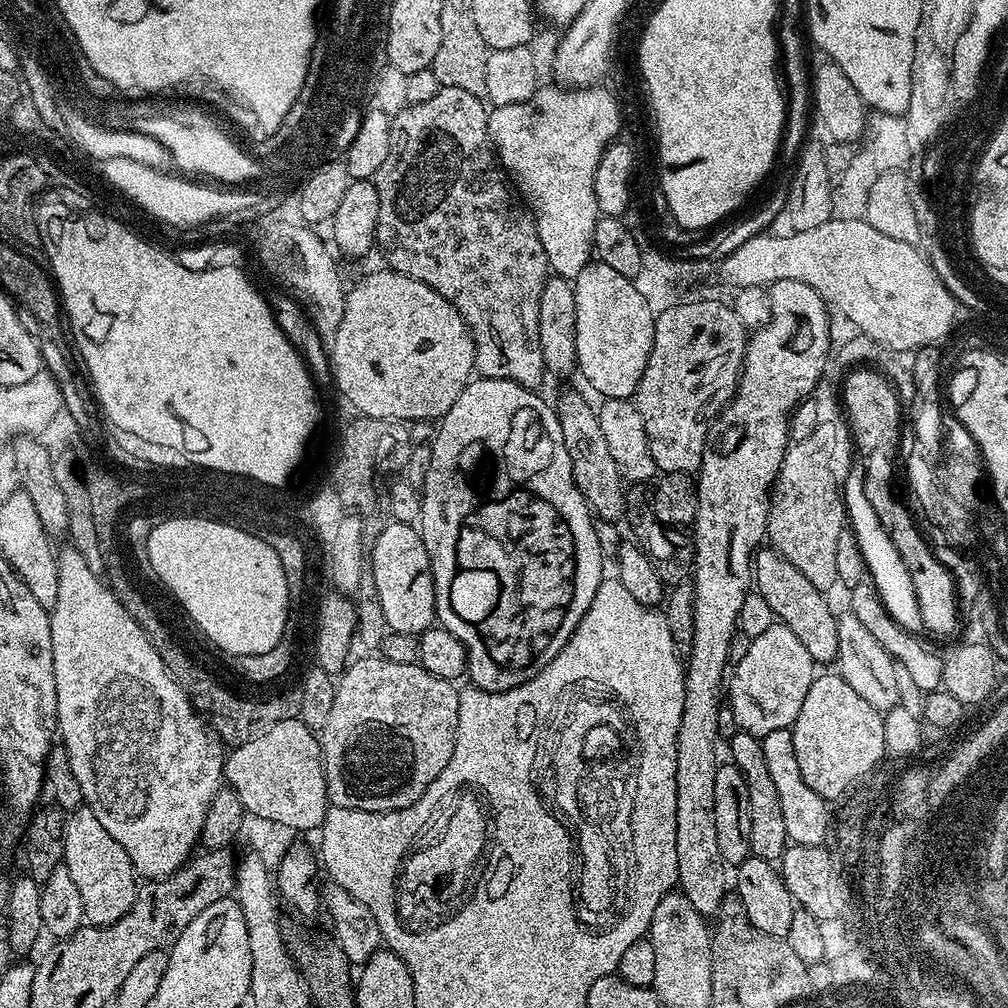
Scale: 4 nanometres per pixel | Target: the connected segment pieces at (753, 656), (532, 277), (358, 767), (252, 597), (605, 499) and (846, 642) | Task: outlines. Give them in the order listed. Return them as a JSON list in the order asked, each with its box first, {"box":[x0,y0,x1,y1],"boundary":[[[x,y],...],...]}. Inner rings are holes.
[{"box":[726,622,817,738],"boundary":[[[779,622],[772,624],[770,630],[752,637],[750,651],[731,669],[726,704],[732,707],[735,727],[761,738],[770,734],[770,730],[791,728],[817,675],[816,661],[810,658],[806,646],[798,642],[794,630]]]},{"box":[374,87,550,390],"boundary":[[[440,87],[434,98],[408,104],[392,117],[390,154],[386,154],[386,162],[374,177],[378,190],[376,244],[391,271],[426,282],[430,290],[438,290],[462,314],[476,344],[475,371],[481,377],[512,380],[536,390],[546,377],[538,338],[538,301],[550,269],[535,220],[518,203],[498,167],[488,139],[488,114],[481,97],[467,90]]]},{"box":[318,654,460,812],"boundary":[[[376,654],[365,656],[368,656],[365,660],[353,659],[339,679],[335,681],[334,704],[318,736],[320,753],[324,756],[324,777],[328,787],[328,798],[335,807],[349,808],[355,812],[397,812],[403,808],[408,808],[414,802],[418,802],[418,798],[422,798],[422,794],[428,789],[430,782],[434,782],[434,778],[438,778],[438,774],[442,774],[442,770],[446,770],[446,762],[450,762],[450,754],[454,754],[460,692],[453,681],[443,680],[430,674],[420,667],[419,663],[399,664],[385,660]]]},{"box":[148,518,284,658],"boundary":[[[175,518],[151,525],[148,552],[150,566],[164,587],[175,590],[188,612],[192,612],[194,622],[199,622],[202,630],[208,631],[208,637],[217,640],[218,646],[232,648],[236,658],[264,652],[272,640],[280,637],[280,624],[284,624],[284,576],[280,576],[276,556],[260,540],[252,540],[244,532],[232,532],[232,528],[220,528],[220,524]]]},{"box":[554,392,626,521],"boundary":[[[564,392],[557,400],[554,400],[556,417],[562,426],[562,442],[566,442],[566,454],[570,454],[572,459],[572,473],[574,474],[574,482],[578,486],[578,490],[583,492],[584,499],[587,500],[589,508],[597,517],[600,516],[604,520],[620,520],[623,521],[626,516],[626,484],[620,478],[620,471],[614,466],[613,455],[610,454],[609,444],[602,435],[602,429],[599,425],[597,409],[586,397],[580,392]]]},{"box":[834,610,899,714],"boundary":[[[844,610],[839,613],[836,625],[838,626],[838,654],[834,661],[838,674],[843,680],[860,695],[865,702],[870,702],[874,710],[885,714],[896,705],[899,705],[898,685],[894,666],[896,661],[886,650],[882,650],[882,645],[873,638],[866,626],[854,618],[850,610]]]}]

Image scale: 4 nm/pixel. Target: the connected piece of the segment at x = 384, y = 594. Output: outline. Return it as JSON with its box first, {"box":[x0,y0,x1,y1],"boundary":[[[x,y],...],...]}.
{"box":[370,522,436,634],"boundary":[[[388,522],[377,536],[370,551],[373,564],[374,586],[378,586],[378,602],[382,602],[382,614],[386,614],[386,622],[393,632],[410,632],[419,634],[433,627],[436,620],[436,595],[434,594],[434,578],[428,551],[419,531],[411,524]]]}

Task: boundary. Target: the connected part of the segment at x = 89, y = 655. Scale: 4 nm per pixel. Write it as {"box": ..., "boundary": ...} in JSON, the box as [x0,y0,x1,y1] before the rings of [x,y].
{"box":[50,546,225,878],"boundary":[[[71,546],[59,549],[56,565],[58,566],[58,602],[50,610],[52,617],[52,653],[54,654],[54,686],[56,687],[56,732],[58,740],[66,750],[66,758],[70,762],[70,770],[74,770],[74,778],[82,786],[84,804],[102,822],[102,827],[120,843],[122,850],[130,858],[132,867],[144,878],[163,878],[179,868],[193,855],[197,847],[202,822],[206,822],[206,810],[210,810],[210,802],[214,794],[218,794],[224,780],[225,745],[219,736],[212,731],[207,719],[193,708],[188,696],[180,689],[167,669],[150,638],[142,630],[142,626],[125,610],[109,585],[97,573],[86,566],[86,558],[78,554]]]}

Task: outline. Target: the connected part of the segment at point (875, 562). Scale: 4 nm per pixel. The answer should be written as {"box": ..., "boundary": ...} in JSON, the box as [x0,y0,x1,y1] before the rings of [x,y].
{"box":[844,460,925,633],"boundary":[[[858,460],[853,461],[844,483],[844,507],[851,530],[858,538],[859,550],[862,551],[863,560],[866,562],[870,582],[882,598],[887,612],[908,632],[921,633],[925,627],[910,572],[903,565],[902,558],[899,557],[898,550],[894,547],[894,542],[890,540],[889,532],[882,526],[878,514],[867,501],[864,466]]]}

